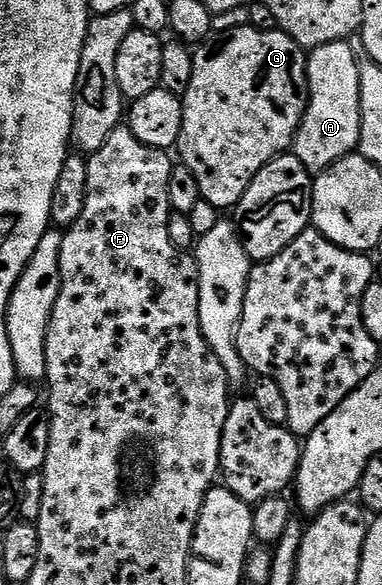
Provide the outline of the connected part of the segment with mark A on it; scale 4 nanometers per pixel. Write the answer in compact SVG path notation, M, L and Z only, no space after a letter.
M349 41L315 46L306 60L310 89L302 123L294 134L292 152L311 172L327 170L332 164L358 150L360 140L360 68Z

